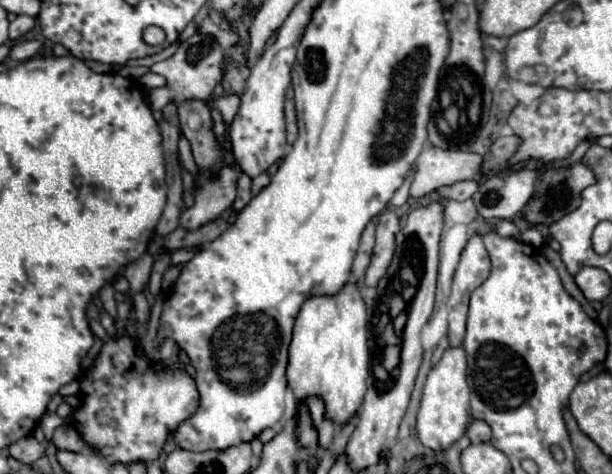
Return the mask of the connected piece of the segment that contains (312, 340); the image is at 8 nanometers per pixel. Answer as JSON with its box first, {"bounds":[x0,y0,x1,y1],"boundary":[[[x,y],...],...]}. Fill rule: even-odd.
{"bounds":[286,280,370,450],"boundary":[[[348,280],[342,290],[332,296],[310,296],[300,308],[294,324],[286,376],[300,408],[298,436],[304,448],[316,450],[316,430],[312,428],[312,422],[308,420],[308,410],[304,408],[306,396],[318,394],[326,402],[328,418],[336,424],[346,422],[352,414],[358,412],[362,404],[370,364],[366,338],[368,318],[366,304],[362,300],[356,280]]]}

